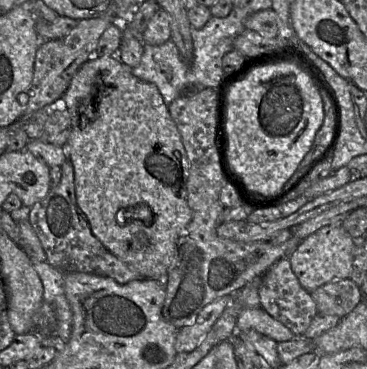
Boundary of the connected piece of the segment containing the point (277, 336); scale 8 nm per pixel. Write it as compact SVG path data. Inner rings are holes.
M262 307L242 309L236 320L237 332L255 330L276 342L289 341L295 337L293 332L273 318Z

